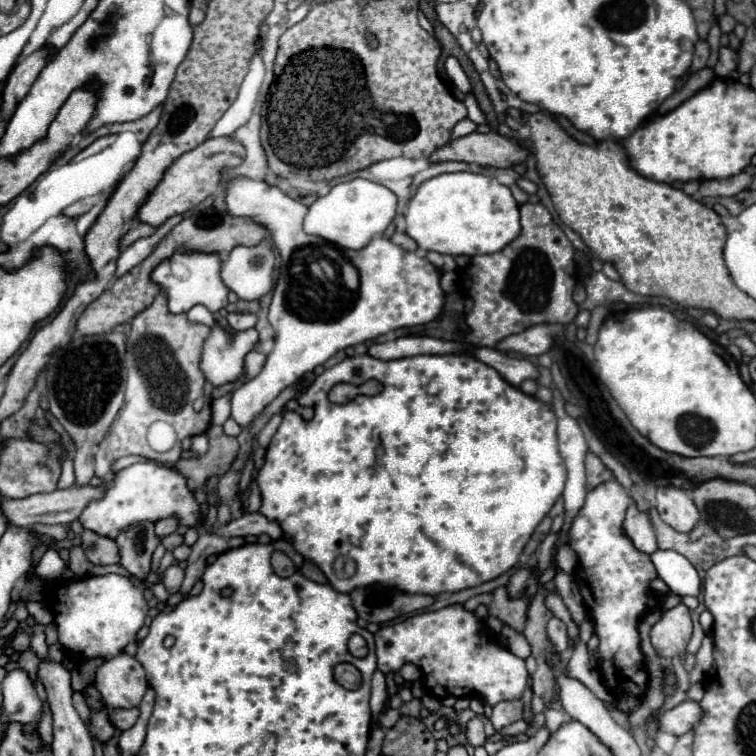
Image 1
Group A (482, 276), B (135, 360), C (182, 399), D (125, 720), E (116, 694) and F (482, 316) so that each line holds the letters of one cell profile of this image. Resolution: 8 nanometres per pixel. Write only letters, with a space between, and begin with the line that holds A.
A F
B C
D
E

